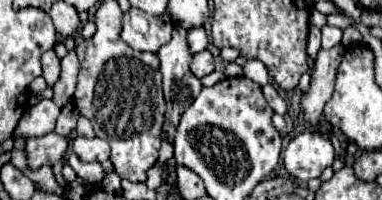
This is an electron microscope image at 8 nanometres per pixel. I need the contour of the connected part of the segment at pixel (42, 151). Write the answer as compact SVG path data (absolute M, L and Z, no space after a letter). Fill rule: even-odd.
M48 132L38 138L26 140L26 154L28 154L28 166L40 168L44 164L54 166L62 160L64 152L68 148L68 136L62 136L58 132Z

